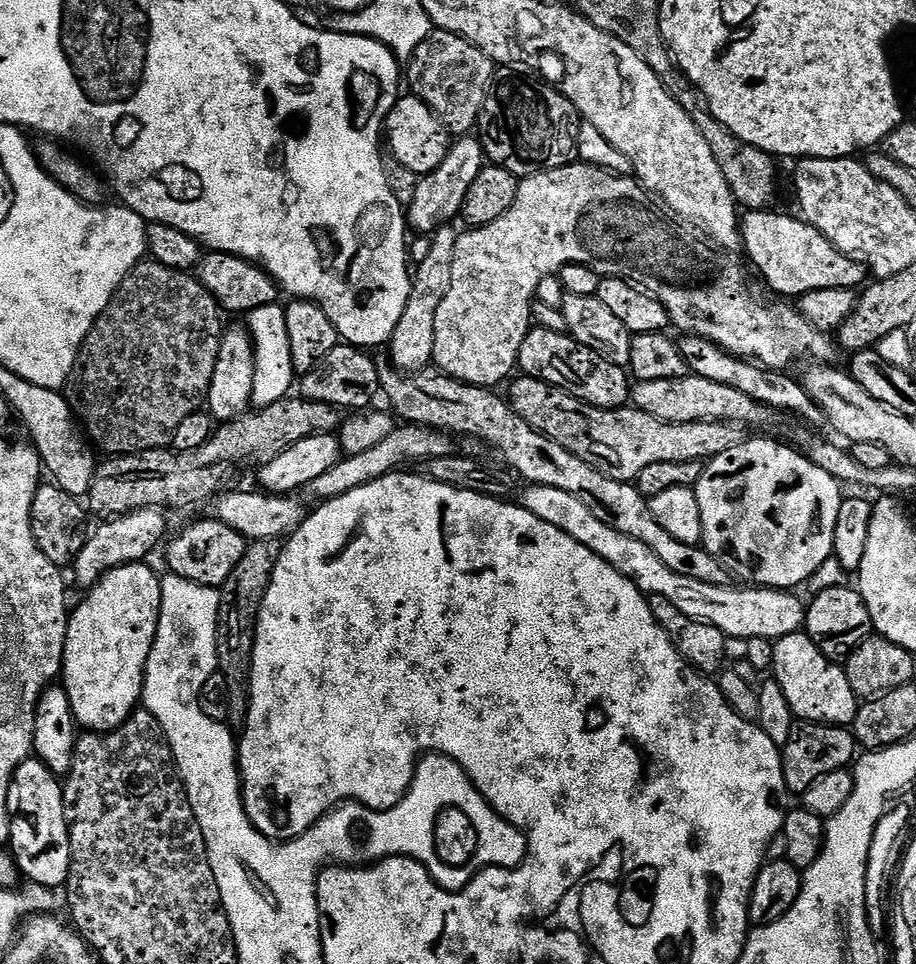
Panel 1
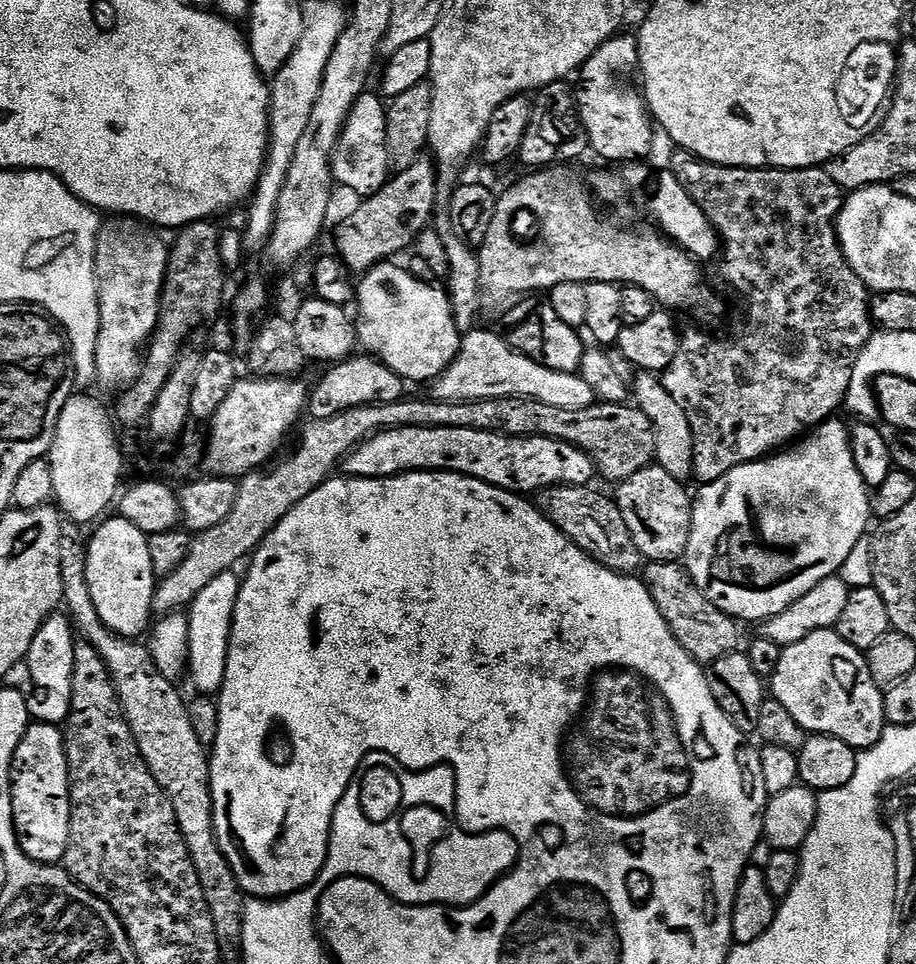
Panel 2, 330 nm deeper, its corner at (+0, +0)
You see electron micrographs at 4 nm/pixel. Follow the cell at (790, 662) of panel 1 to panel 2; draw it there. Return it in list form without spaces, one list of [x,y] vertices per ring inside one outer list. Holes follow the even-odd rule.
[[[823,628],[798,642],[783,645],[781,652],[784,653],[777,658],[772,672],[770,696],[786,708],[800,728],[808,734],[833,736],[857,750],[873,748],[880,741],[886,727],[884,692],[874,682],[867,655],[861,649],[850,646],[833,629]]]

